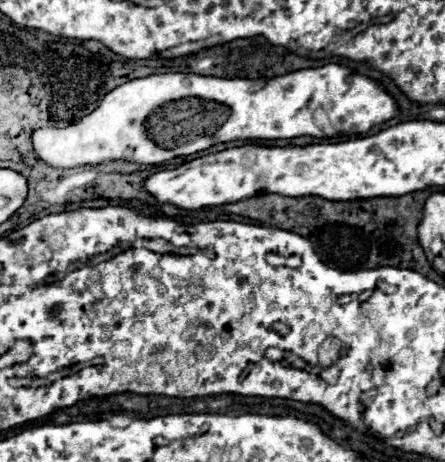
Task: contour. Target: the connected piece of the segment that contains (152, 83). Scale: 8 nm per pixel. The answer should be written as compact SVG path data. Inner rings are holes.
M341 64L307 68L277 78L215 78L197 74L153 74L129 80L111 90L101 104L79 122L65 128L37 128L31 134L35 156L55 168L95 166L109 160L127 160L135 164L163 164L177 156L189 156L211 148L217 142L235 140L287 140L297 136L329 139L336 135L363 135L373 126L387 122L397 114L395 100L367 76L355 74Z

